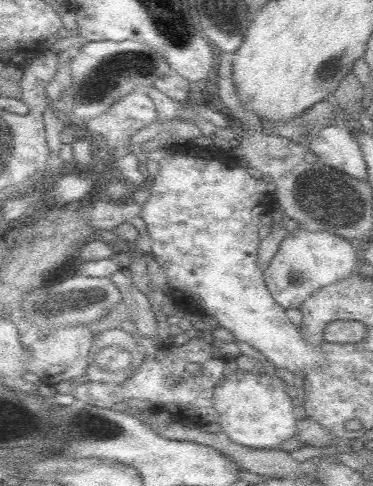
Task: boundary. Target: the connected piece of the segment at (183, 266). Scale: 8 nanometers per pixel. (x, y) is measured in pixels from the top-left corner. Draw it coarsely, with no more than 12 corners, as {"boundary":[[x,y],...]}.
{"boundary":[[161,144],[141,218],[183,316],[325,366],[257,266],[269,184]]}

